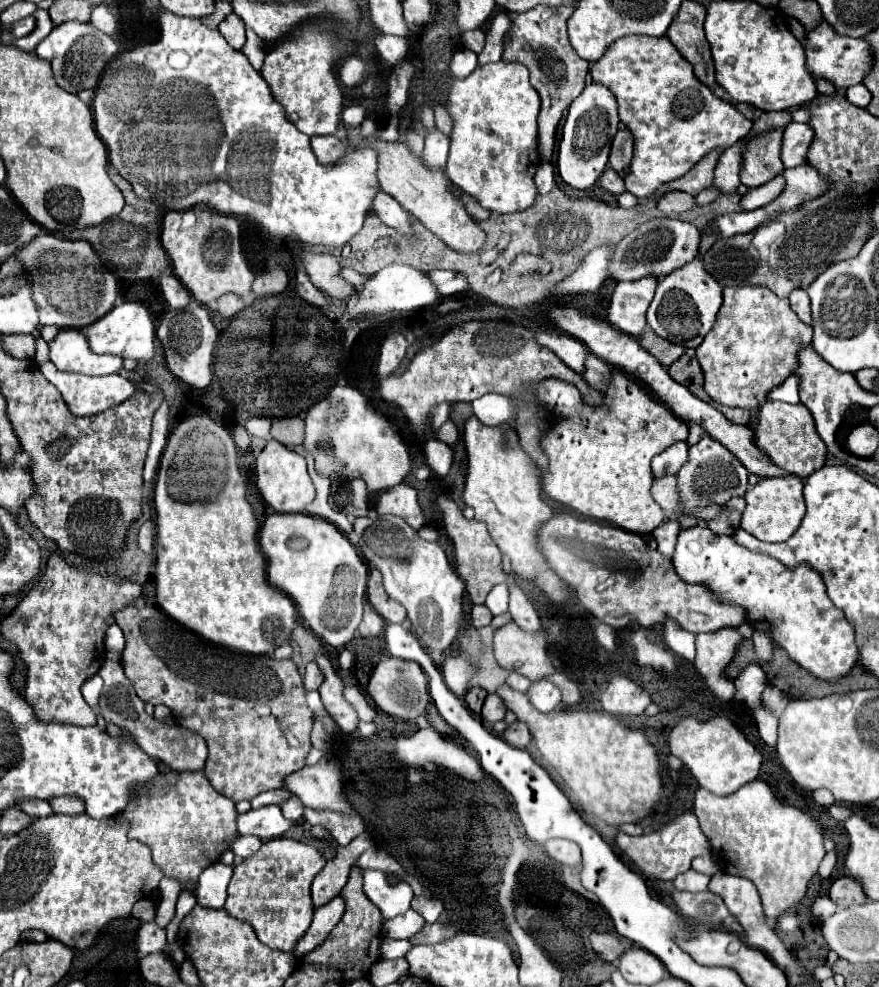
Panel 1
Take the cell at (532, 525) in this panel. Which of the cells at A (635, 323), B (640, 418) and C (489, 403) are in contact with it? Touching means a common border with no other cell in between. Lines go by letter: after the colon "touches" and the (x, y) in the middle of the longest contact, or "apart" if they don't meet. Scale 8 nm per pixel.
A: apart
B: touches (540, 485)
C: touches (486, 424)

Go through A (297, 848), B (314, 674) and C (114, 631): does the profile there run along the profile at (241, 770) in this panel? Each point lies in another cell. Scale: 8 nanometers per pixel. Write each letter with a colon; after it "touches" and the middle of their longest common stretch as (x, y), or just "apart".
A: apart
B: touches (302, 682)
C: touches (123, 636)

